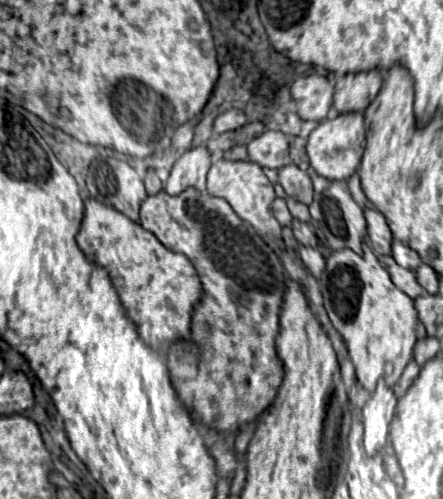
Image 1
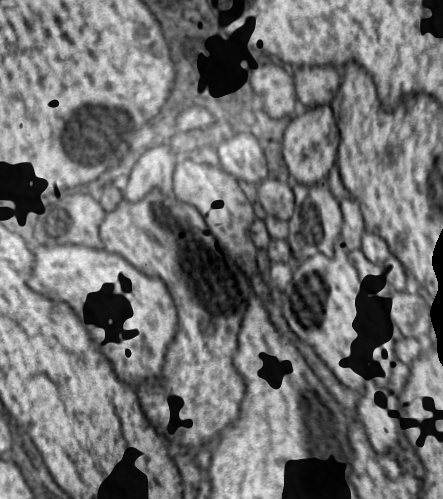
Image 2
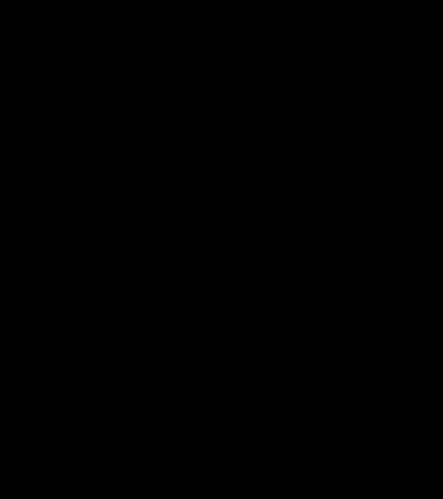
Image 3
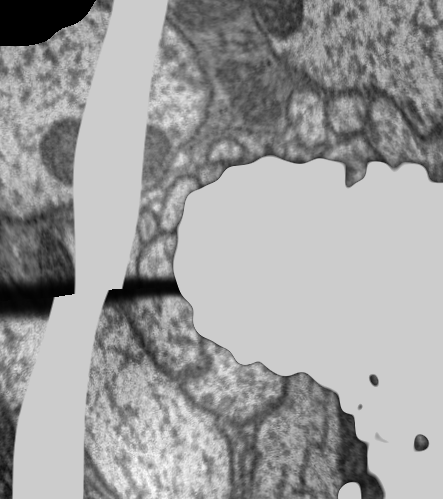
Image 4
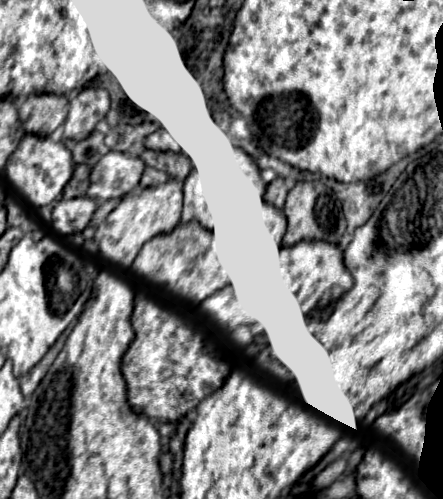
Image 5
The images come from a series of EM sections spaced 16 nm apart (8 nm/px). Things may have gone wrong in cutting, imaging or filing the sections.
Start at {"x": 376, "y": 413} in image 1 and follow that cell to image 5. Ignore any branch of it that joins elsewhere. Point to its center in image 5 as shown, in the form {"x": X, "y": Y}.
{"x": 0, "y": 401}

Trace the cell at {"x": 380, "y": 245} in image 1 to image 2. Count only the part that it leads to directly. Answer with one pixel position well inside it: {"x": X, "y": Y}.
{"x": 353, "y": 221}

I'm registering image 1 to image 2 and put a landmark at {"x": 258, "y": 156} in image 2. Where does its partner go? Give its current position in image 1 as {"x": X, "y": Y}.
{"x": 283, "y": 148}

